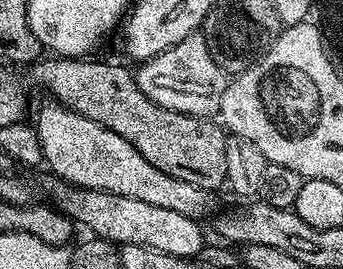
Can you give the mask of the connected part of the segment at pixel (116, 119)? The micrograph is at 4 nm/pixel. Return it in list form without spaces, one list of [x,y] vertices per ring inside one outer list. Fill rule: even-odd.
[[[95,57],[47,58],[51,59],[44,58],[34,64],[35,79],[45,90],[55,94],[52,96],[59,106],[68,107],[70,111],[89,117],[89,121],[97,121],[97,125],[105,125],[105,129],[113,129],[113,133],[125,137],[125,141],[129,141],[129,145],[133,145],[133,149],[137,149],[137,153],[141,153],[141,157],[145,157],[149,165],[161,169],[161,173],[169,173],[169,177],[189,181],[189,185],[197,185],[209,192],[214,192],[215,187],[221,185],[223,187],[227,183],[226,141],[228,136],[218,122],[211,119],[198,119],[185,113],[173,113],[173,109],[165,109],[149,101],[149,97],[141,93],[134,74],[130,70],[127,72],[125,68],[118,67],[115,63],[98,63]]]

